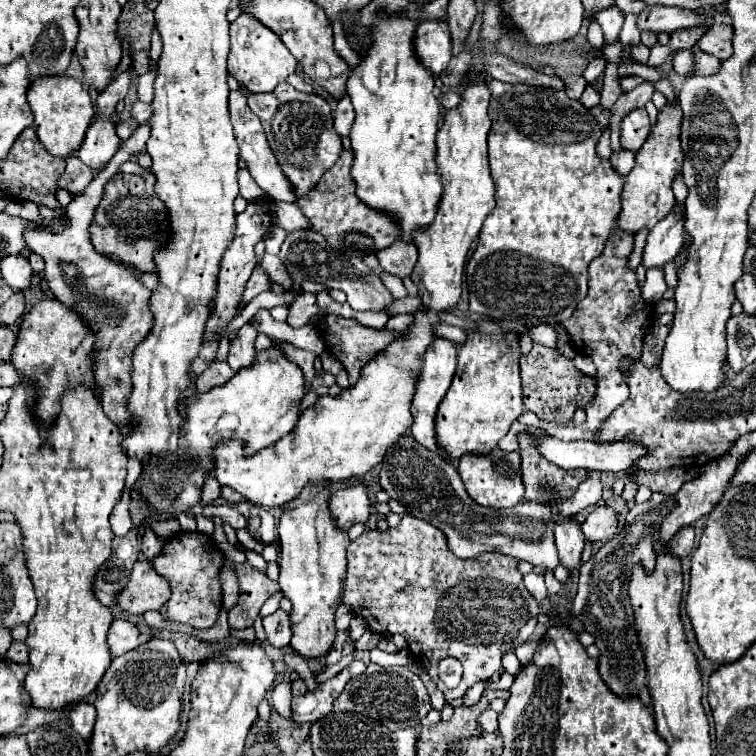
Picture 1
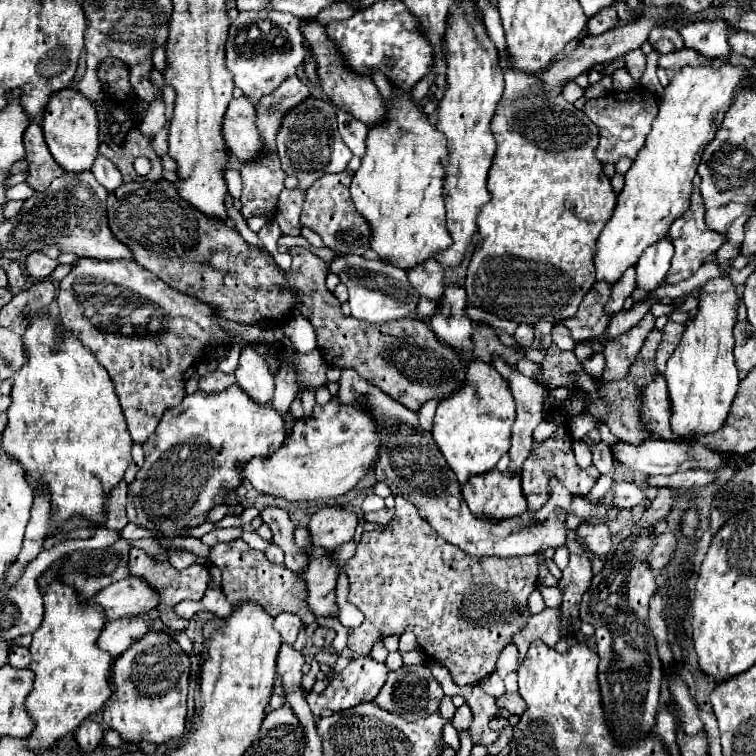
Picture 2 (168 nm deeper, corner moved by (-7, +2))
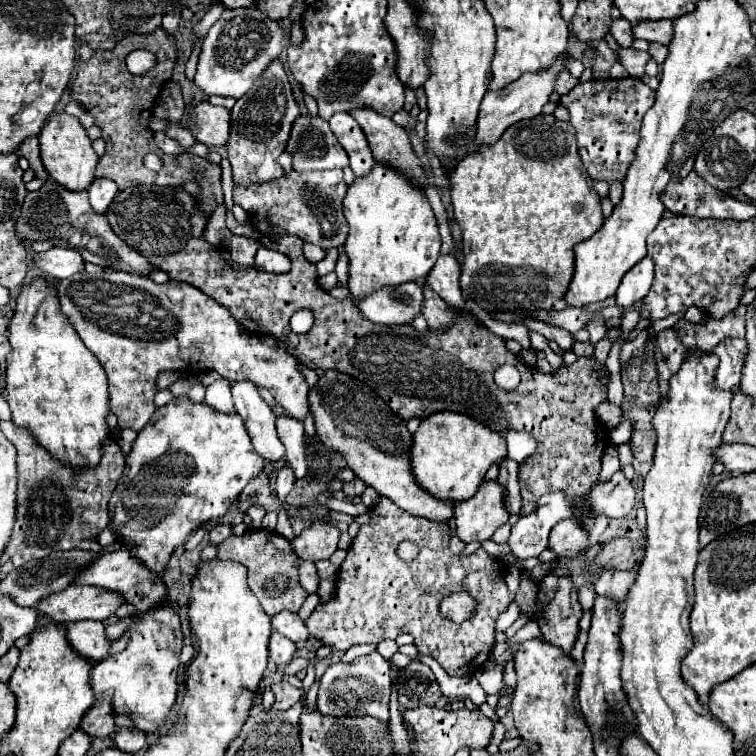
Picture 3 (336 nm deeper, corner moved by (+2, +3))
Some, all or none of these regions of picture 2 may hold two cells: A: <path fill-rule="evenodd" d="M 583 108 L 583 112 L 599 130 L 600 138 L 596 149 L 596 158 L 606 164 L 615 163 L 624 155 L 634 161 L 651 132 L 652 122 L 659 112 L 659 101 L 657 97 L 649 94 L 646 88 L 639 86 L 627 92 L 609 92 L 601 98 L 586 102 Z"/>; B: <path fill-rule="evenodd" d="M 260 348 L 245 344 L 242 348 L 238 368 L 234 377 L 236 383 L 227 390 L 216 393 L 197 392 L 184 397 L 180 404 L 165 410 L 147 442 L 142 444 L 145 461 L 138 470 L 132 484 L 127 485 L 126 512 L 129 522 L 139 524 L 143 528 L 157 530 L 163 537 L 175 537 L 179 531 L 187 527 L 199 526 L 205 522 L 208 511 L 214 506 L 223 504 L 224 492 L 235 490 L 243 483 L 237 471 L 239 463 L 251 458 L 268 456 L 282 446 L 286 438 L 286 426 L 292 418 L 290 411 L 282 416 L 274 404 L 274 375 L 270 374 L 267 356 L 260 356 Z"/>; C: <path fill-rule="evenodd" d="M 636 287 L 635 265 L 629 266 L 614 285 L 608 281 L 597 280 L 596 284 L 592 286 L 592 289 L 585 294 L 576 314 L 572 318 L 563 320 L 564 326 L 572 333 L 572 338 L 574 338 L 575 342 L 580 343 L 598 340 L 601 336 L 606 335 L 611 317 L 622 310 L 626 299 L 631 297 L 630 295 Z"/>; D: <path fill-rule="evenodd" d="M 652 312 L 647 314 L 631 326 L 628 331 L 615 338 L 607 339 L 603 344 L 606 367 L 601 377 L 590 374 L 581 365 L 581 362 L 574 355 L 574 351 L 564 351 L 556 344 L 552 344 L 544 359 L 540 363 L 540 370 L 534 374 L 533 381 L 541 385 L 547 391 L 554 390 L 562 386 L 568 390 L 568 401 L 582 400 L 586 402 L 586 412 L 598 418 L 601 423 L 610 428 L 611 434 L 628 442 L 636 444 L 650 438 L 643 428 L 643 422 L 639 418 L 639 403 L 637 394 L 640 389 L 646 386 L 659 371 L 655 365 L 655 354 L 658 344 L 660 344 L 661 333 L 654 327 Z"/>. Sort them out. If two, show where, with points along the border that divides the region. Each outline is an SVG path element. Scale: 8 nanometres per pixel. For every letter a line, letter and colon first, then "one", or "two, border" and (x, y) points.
A: one
B: two, border (235, 384), (258, 401), (271, 400)
C: two, border (613, 285), (606, 303), (606, 310), (611, 316)
D: two, border (654, 328), (645, 337), (628, 371), (624, 375), (614, 380), (606, 380), (600, 377)

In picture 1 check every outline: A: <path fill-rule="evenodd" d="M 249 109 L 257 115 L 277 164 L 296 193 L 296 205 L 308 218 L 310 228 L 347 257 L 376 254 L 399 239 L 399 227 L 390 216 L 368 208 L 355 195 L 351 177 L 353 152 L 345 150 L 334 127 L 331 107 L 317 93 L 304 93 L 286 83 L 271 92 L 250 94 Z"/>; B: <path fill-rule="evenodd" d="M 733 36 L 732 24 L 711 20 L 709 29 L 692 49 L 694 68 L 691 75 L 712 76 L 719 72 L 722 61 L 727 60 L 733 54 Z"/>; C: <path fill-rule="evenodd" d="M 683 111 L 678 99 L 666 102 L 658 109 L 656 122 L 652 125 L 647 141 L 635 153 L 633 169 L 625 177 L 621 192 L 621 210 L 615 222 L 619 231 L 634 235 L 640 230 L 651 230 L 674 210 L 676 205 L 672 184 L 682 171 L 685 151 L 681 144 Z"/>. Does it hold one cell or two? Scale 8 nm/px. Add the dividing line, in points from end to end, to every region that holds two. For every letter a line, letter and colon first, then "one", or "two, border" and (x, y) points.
A: two, border (344, 149), (334, 163), (318, 179), (315, 186), (298, 199)
B: two, border (695, 48), (707, 51), (721, 61)
C: one

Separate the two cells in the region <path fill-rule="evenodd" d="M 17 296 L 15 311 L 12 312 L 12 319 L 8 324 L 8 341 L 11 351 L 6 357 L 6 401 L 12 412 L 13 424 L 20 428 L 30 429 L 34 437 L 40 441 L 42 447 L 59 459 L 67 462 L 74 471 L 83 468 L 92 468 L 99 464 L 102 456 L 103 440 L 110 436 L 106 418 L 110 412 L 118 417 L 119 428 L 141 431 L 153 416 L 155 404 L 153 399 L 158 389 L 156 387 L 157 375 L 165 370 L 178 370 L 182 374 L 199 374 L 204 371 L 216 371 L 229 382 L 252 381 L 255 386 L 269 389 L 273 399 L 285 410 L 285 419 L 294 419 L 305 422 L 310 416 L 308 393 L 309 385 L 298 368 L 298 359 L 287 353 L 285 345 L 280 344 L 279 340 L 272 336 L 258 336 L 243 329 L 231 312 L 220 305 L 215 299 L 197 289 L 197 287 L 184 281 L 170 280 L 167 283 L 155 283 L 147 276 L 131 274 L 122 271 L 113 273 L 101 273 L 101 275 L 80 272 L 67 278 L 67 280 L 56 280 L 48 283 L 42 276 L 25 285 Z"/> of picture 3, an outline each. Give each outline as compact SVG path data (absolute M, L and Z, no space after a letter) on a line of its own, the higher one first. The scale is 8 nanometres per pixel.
M122 271L101 273L101 275L88 275L86 272L80 272L67 278L67 280L56 280L55 282L57 284L57 293L63 313L67 315L69 322L71 322L73 328L77 334L79 334L79 337L81 337L83 343L93 352L93 355L99 360L99 364L105 369L108 379L108 405L110 407L110 412L115 413L118 417L119 428L132 429L138 432L147 425L147 422L149 422L153 416L153 412L156 408L153 399L158 391L156 387L157 375L165 370L178 370L182 374L193 373L196 375L204 371L216 371L219 375L222 375L224 379L228 379L229 382L252 381L255 386L269 389L273 399L277 401L276 403L281 405L285 410L285 419L305 422L307 416L310 416L308 402L310 388L303 375L301 375L301 371L299 371L298 359L287 353L285 345L280 344L279 340L275 337L258 336L243 329L239 323L235 321L235 318L232 317L231 312L228 312L227 308L220 305L215 299L209 297L209 295L203 293L203 291L197 289L197 287L191 285L191 283L174 280L167 281L167 283L155 283L155 281L152 281L147 276Z
M39 276L20 292L8 324L11 351L6 357L5 398L12 412L12 422L20 428L30 429L42 447L46 447L55 459L67 462L74 471L95 467L101 460L103 440L110 436L106 423L110 407L105 369L63 313L56 282L48 283Z

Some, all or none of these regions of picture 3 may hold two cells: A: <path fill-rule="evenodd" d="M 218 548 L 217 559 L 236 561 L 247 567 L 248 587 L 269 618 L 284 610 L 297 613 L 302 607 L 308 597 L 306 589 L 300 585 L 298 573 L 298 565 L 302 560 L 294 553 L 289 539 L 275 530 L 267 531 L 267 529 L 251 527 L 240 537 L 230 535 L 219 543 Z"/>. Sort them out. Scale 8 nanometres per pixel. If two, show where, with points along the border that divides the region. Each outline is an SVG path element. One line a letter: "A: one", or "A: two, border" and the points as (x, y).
A: one

